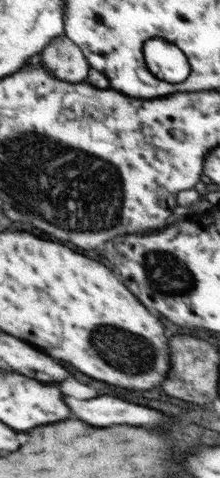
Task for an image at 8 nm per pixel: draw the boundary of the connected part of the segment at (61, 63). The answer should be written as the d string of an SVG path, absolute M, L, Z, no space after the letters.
M66 35L57 37L40 54L41 63L63 81L85 81L91 66L83 50Z

